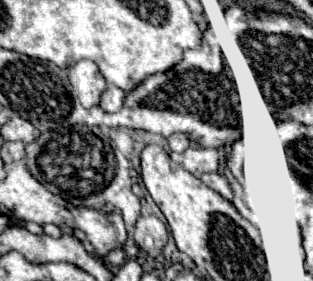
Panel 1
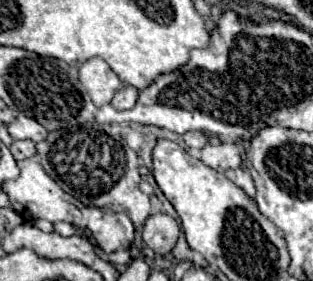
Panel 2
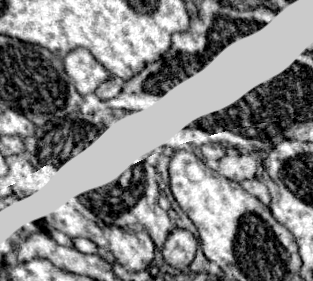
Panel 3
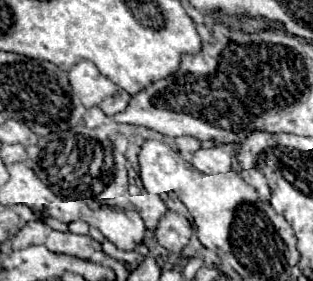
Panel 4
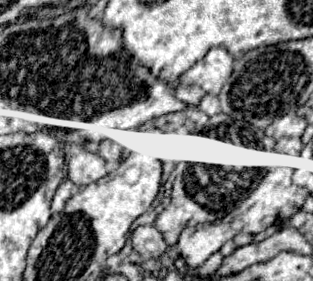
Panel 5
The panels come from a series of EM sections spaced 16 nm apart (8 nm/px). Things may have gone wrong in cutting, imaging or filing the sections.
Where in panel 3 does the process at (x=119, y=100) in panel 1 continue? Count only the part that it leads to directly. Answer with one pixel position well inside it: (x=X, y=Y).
(x=109, y=90)

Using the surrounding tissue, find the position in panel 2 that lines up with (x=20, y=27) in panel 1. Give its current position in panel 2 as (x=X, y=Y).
(x=32, y=24)

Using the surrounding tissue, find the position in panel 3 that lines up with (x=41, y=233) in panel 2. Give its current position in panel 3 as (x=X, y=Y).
(x=58, y=245)

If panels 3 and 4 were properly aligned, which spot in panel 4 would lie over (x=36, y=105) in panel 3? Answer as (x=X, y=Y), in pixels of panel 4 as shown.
(x=39, y=116)

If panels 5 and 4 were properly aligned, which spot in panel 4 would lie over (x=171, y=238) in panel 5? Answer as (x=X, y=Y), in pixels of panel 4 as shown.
(x=150, y=225)

